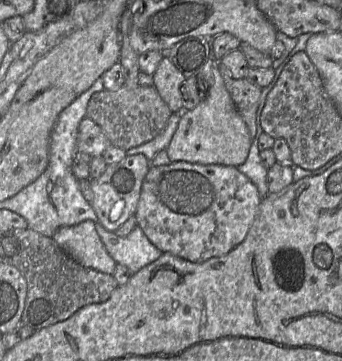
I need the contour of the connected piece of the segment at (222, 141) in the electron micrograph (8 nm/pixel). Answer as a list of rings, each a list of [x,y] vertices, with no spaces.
[[[218,64],[212,68],[212,85],[206,97],[194,109],[182,111],[177,129],[165,151],[171,163],[184,161],[238,167],[246,161],[250,147],[249,129],[225,87]]]

